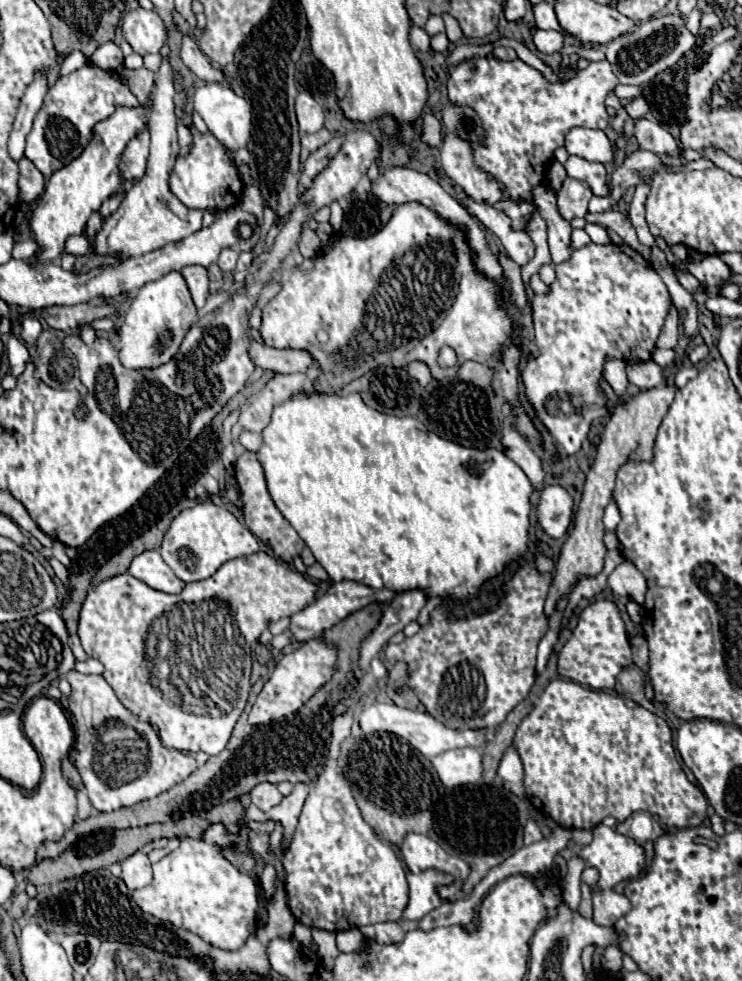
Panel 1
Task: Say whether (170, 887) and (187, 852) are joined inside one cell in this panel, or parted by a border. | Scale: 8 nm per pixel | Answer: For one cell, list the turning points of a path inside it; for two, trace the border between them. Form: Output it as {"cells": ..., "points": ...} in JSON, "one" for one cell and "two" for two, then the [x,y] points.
{"cells":"one","points":[[179,869]]}

